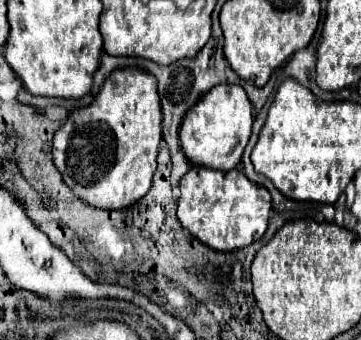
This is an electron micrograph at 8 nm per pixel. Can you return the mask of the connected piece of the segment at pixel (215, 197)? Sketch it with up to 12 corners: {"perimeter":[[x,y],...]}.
{"perimeter":[[192,167],[178,219],[234,251],[258,241],[270,193],[238,169]]}

